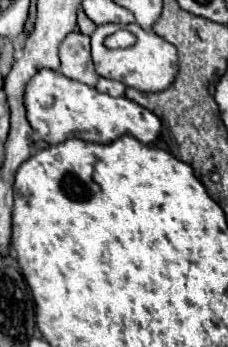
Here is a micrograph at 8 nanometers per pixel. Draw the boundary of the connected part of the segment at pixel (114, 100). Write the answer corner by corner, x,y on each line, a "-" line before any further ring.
39,69
29,81
25,93
27,119
31,127
49,143
59,145
67,139
83,139
87,143
113,143
123,135
139,139
143,145
151,145
161,133
161,119
149,109
137,105
127,97
111,97
99,93
95,87
73,81
59,71

